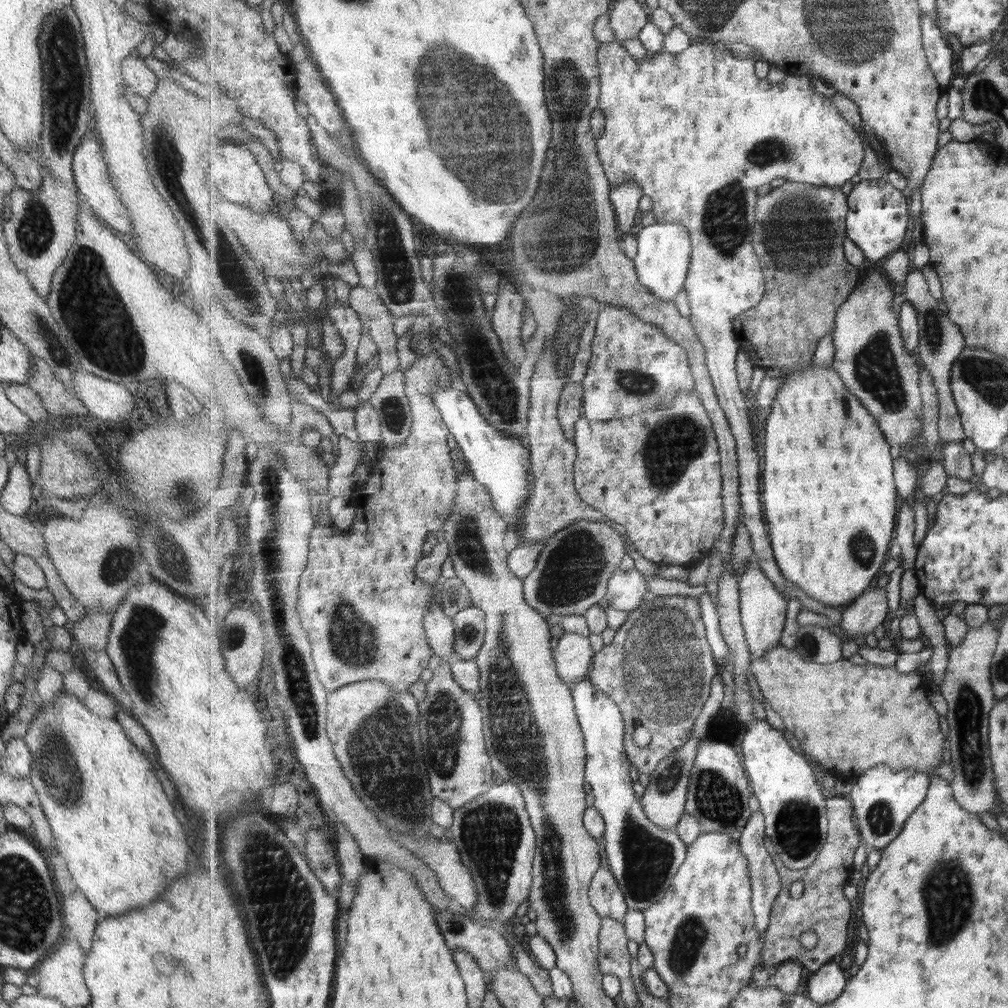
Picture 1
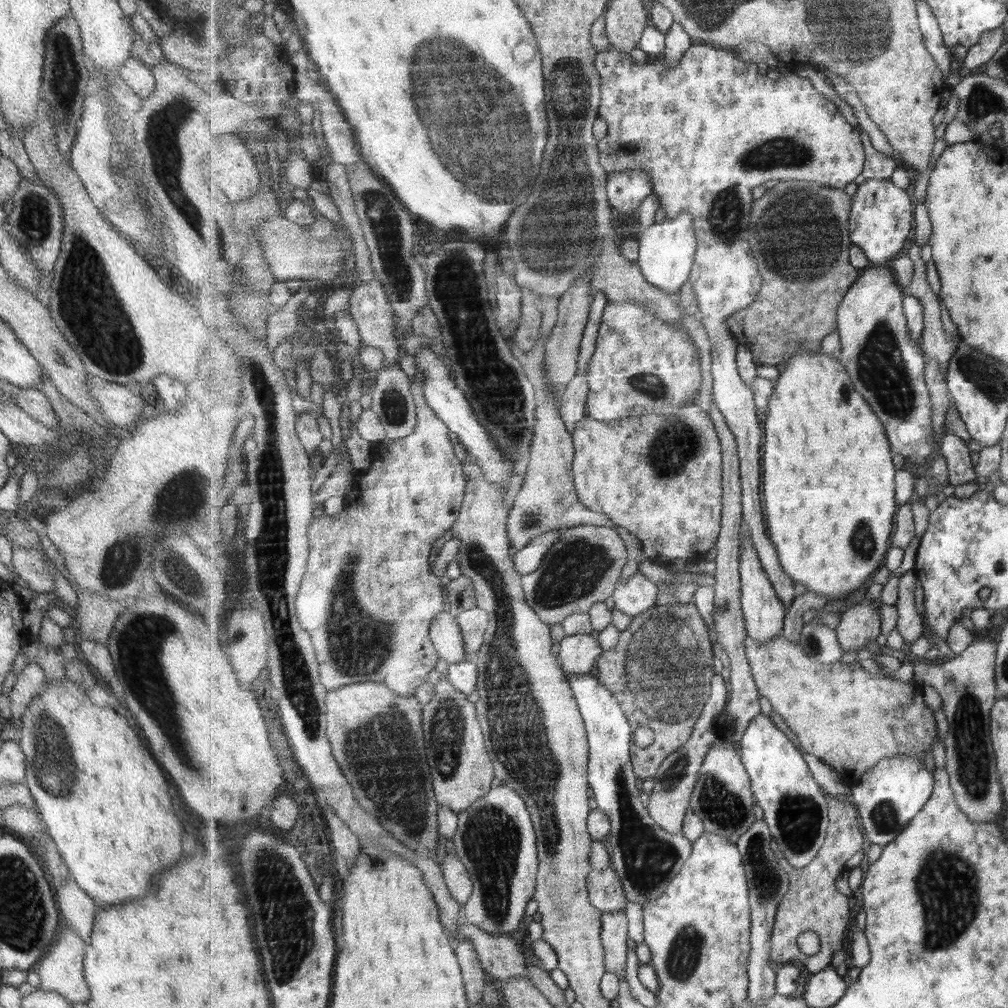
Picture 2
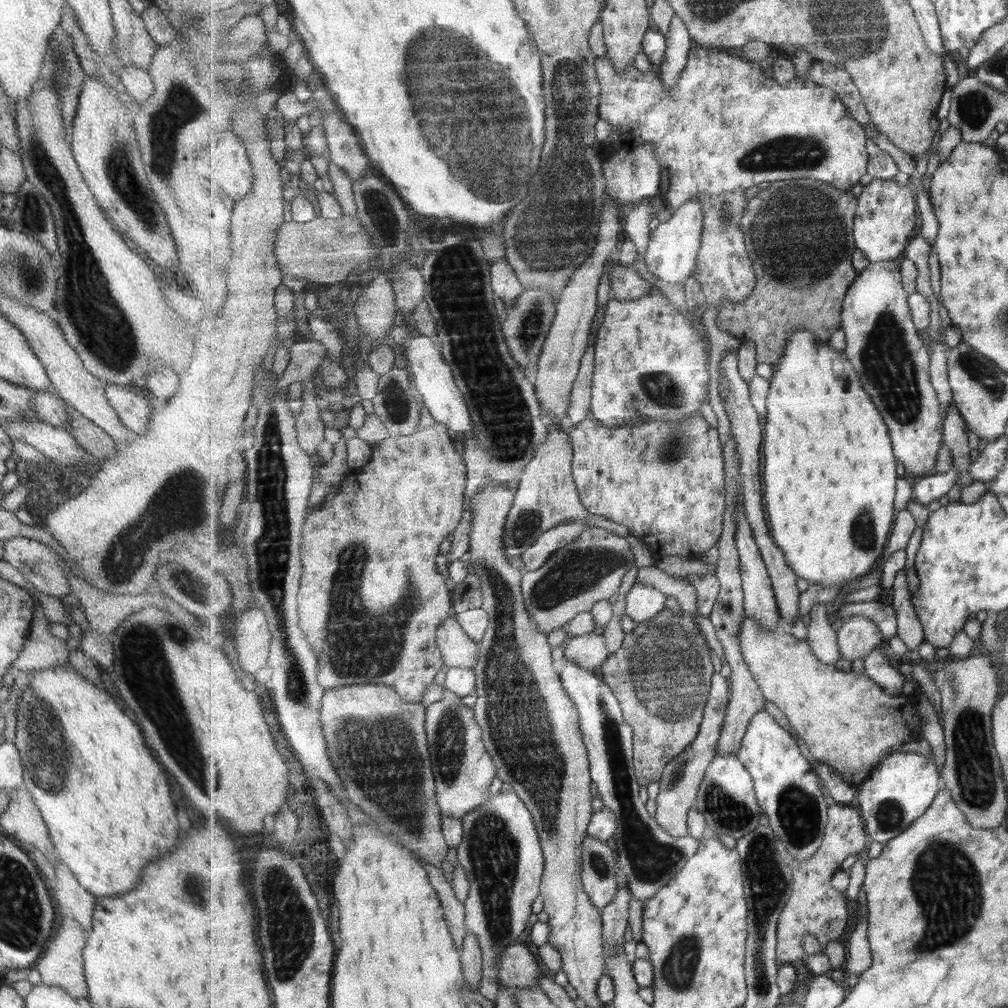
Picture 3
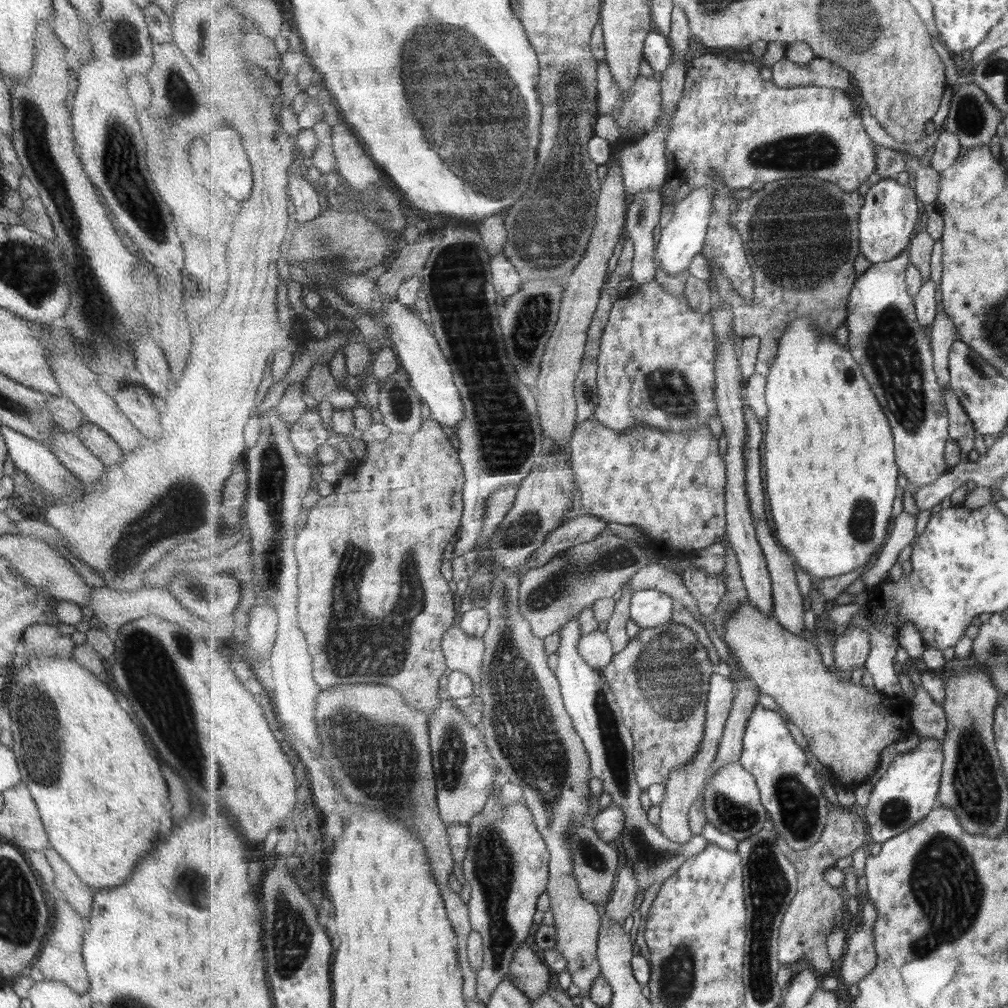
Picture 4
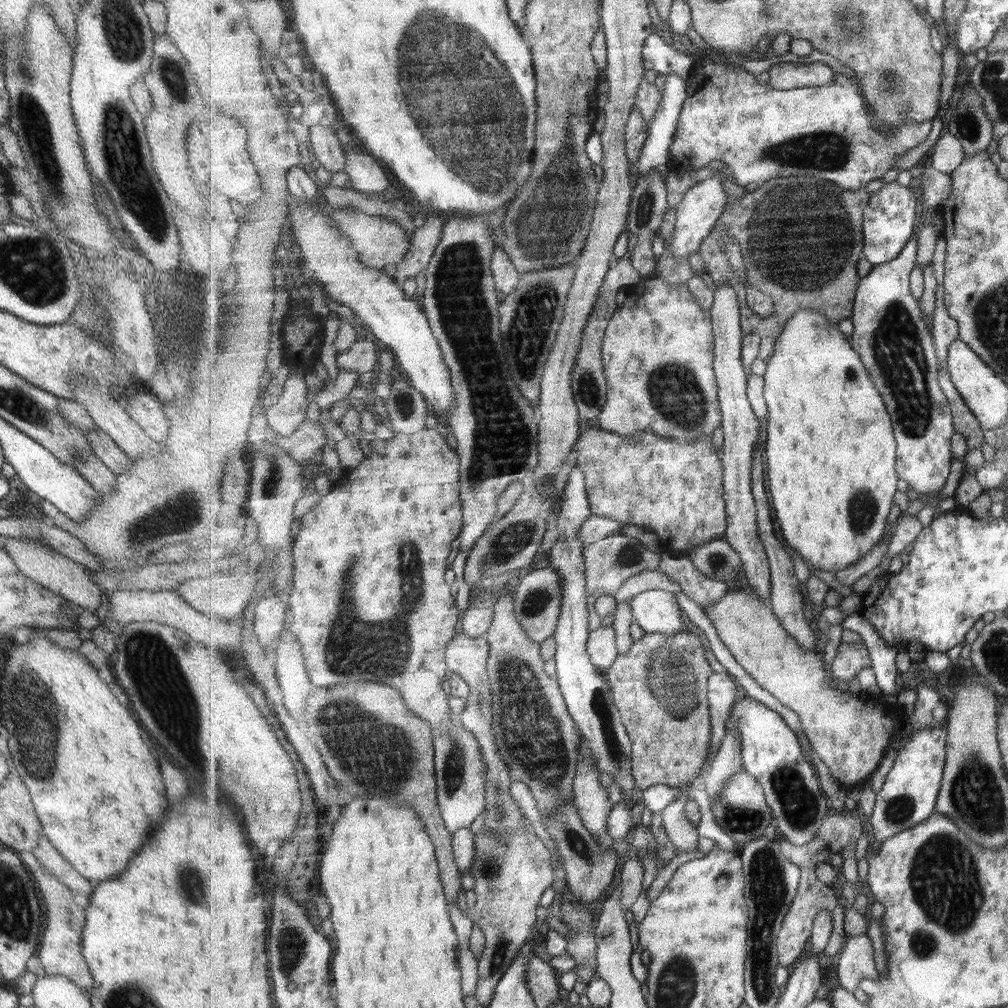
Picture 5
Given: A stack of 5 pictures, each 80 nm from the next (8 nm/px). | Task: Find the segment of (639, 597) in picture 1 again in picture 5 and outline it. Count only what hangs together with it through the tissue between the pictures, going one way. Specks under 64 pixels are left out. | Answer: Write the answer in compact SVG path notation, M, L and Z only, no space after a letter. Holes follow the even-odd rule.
M646 590L631 602L635 622L646 632L677 634L690 629L683 622L679 598L666 590Z

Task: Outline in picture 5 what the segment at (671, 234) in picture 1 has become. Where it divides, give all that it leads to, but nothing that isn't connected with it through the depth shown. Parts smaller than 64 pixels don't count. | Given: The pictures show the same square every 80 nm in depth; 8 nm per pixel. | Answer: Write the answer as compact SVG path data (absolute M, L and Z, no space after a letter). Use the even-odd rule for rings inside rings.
M717 173L711 178L701 182L696 186L691 186L686 192L683 200L676 209L676 223L673 234L667 241L667 250L672 251L672 255L677 259L687 260L689 254L698 252L701 244L711 235L713 228L719 222L727 208L727 192L723 186L721 174Z

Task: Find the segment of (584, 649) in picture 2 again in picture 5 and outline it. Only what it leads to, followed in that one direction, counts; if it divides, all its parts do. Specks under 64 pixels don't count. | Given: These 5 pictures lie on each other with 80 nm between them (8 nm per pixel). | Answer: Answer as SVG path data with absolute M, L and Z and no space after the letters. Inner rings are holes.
M611 624L608 627L595 629L589 637L587 652L597 669L606 672L613 667L619 654L617 650L616 628Z

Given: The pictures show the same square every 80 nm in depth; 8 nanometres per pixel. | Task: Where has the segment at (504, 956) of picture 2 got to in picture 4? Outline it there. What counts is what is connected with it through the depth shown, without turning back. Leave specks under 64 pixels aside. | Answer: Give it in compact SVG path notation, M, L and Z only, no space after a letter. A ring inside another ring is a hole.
M522 946L514 956L508 976L532 1000L537 1000L550 989L551 969L534 950Z

